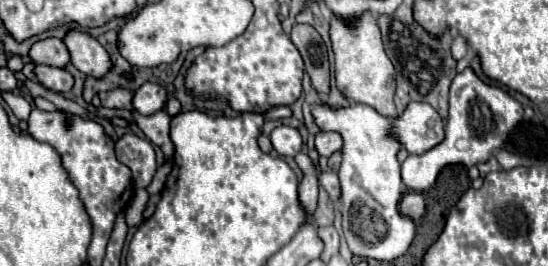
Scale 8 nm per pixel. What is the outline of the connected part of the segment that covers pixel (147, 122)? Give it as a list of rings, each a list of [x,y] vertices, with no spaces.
[[[130,109],[132,111],[132,117],[136,121],[136,125],[142,129],[142,133],[154,143],[158,145],[164,155],[168,155],[172,159],[174,155],[174,143],[170,139],[170,115],[164,113],[164,111],[158,111],[158,113],[152,113],[152,115],[140,115],[138,111]]]

